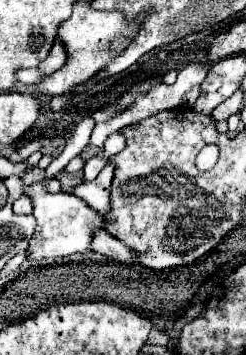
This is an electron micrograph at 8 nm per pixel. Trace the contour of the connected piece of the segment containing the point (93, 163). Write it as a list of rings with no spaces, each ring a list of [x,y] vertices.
[[[93,156],[93,158],[89,158],[87,162],[85,162],[85,168],[83,168],[83,178],[85,180],[93,180],[99,172],[101,172],[101,168],[105,166],[105,156]]]

